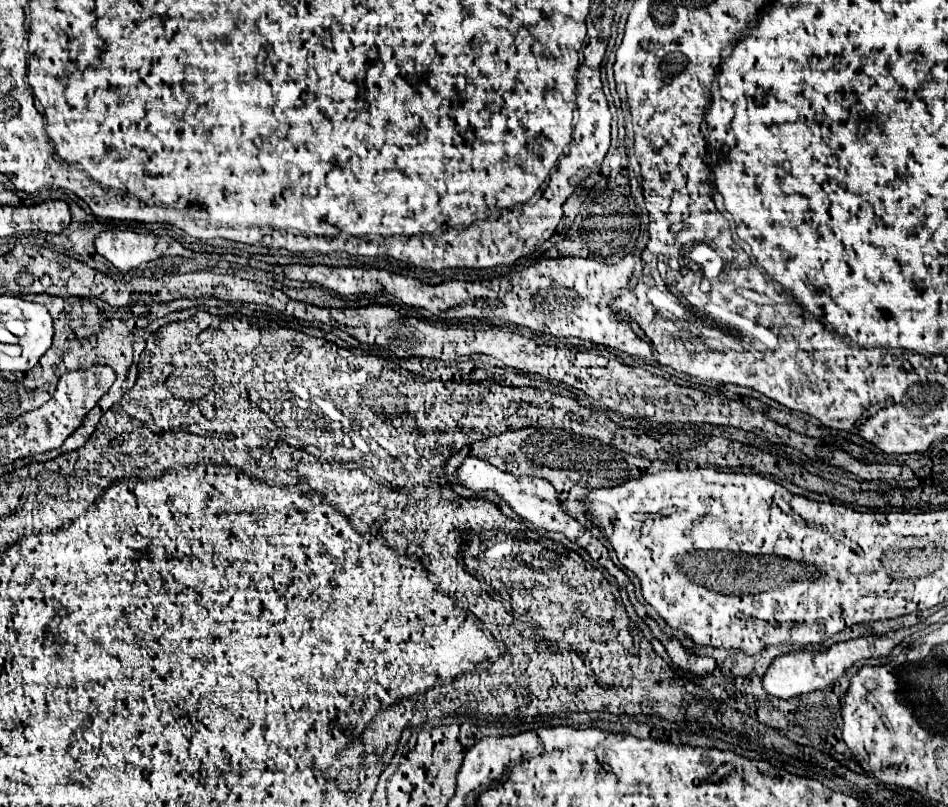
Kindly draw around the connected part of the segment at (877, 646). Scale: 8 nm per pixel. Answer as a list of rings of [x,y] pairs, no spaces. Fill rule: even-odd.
[[[904,628],[904,630],[896,630],[896,632],[886,632],[882,636],[864,636],[864,638],[856,638],[856,640],[848,640],[848,642],[838,642],[834,644],[830,650],[822,652],[822,654],[810,654],[810,652],[792,652],[792,654],[784,654],[780,658],[776,658],[772,662],[772,666],[766,670],[766,674],[762,676],[762,688],[766,690],[766,694],[778,698],[778,700],[790,700],[802,694],[808,694],[812,690],[822,690],[826,686],[830,686],[832,682],[836,682],[838,678],[842,678],[846,674],[848,668],[852,668],[856,662],[864,660],[864,658],[884,658],[892,652],[892,648],[896,644],[900,644],[912,630]]]

